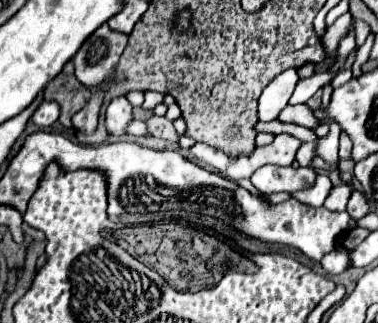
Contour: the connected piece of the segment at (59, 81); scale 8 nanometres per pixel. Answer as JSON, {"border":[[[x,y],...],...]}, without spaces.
{"border":[[[69,61],[63,71],[45,87],[43,91],[43,97],[47,99],[53,99],[61,105],[61,117],[59,121],[65,125],[65,127],[73,127],[71,123],[71,117],[81,109],[85,107],[85,103],[89,101],[91,97],[91,91],[79,83],[79,79],[75,77],[73,73],[73,63]]]}

